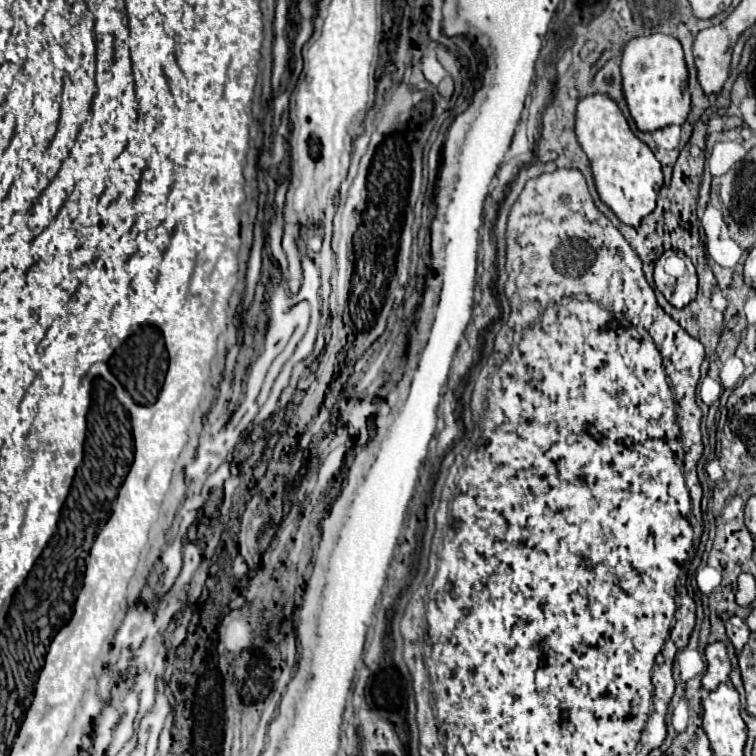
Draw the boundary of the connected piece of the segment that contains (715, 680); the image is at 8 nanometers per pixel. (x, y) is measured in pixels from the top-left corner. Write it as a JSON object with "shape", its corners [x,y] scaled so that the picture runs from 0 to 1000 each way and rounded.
{"shape":[[[956,849],[938,852],[933,857],[933,870],[935,870],[935,886],[930,894],[930,910],[946,913],[954,902],[964,899],[964,889],[967,889],[967,876],[959,852]]]}

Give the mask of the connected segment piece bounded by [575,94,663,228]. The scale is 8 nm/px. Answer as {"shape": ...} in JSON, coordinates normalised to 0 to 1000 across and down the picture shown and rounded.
{"shape":[[[779,124],[766,135],[761,172],[769,196],[782,212],[782,225],[795,265],[824,296],[837,302],[845,299],[845,294],[866,278],[869,251],[877,246],[872,212],[861,196],[835,175],[821,143],[803,124]]]}

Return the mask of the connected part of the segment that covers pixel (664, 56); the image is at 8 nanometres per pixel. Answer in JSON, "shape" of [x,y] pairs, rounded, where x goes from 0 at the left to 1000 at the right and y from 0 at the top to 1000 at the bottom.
{"shape":[[[882,45],[845,48],[829,56],[821,79],[824,122],[835,153],[845,172],[864,175],[888,164],[903,164],[914,143],[914,124],[909,114],[909,85],[903,77],[903,63],[896,50]]]}

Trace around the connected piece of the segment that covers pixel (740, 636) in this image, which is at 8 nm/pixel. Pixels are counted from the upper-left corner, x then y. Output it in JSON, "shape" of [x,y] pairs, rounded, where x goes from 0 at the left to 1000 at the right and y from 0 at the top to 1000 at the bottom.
{"shape":[[[970,815],[970,817],[962,820],[959,831],[962,831],[962,841],[964,841],[967,852],[972,854],[975,862],[980,862],[983,854],[988,852],[988,847],[991,847],[991,839],[993,839],[993,833],[985,825],[985,820],[980,820],[978,815]]]}

